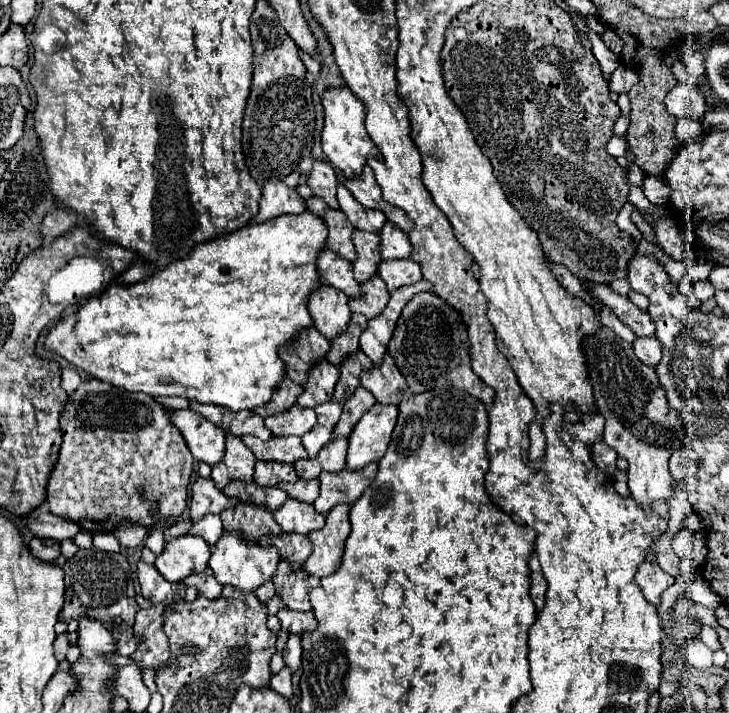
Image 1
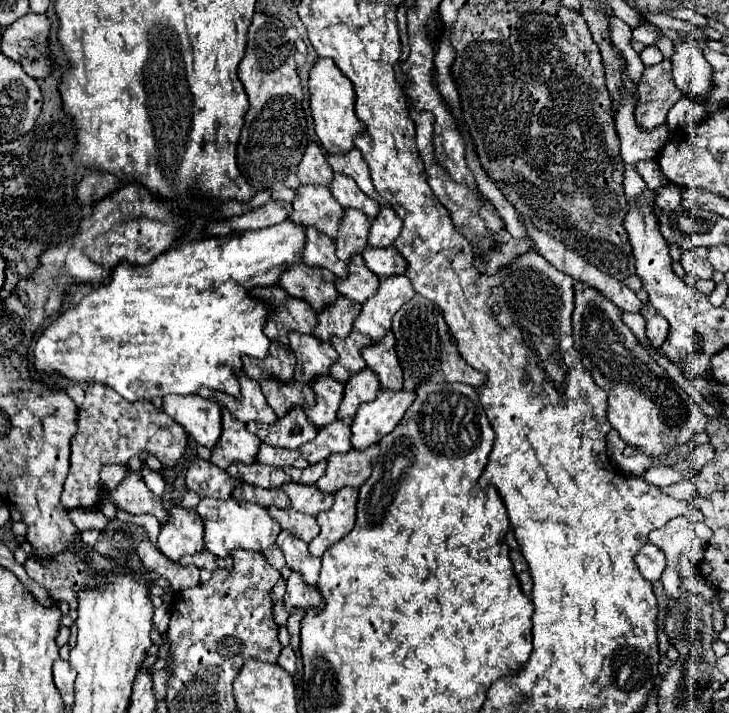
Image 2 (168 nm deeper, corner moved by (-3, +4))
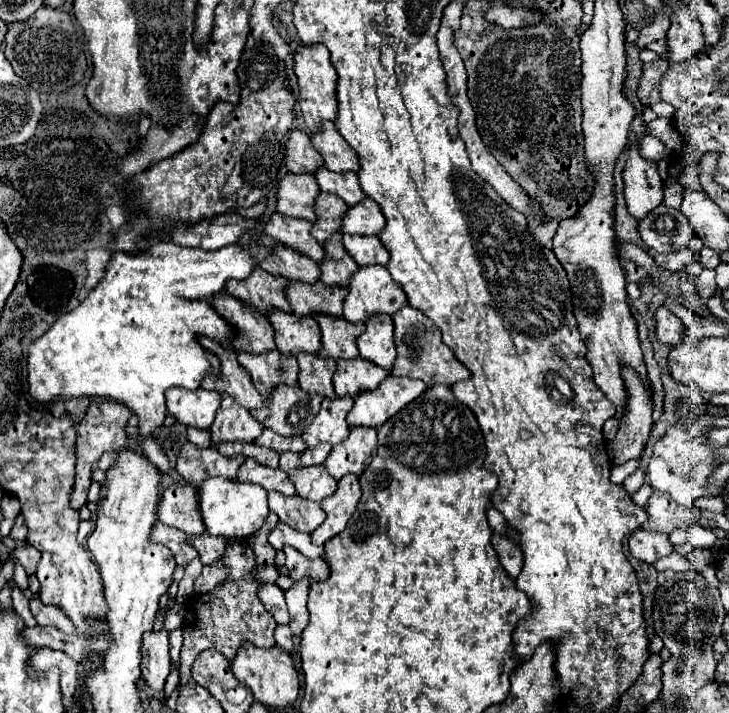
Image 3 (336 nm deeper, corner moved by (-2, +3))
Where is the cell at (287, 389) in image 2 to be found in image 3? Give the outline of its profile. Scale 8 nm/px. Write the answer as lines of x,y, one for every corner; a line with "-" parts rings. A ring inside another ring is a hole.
270,351
262,355
252,355
252,353
238,353
240,365
250,373
256,389
260,395
270,401
272,393
280,385
288,387
298,387
298,361
296,357
282,355
280,351

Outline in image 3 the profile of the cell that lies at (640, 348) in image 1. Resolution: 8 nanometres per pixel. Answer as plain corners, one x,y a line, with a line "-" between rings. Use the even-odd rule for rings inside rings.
660,307
654,313
654,319
656,319
656,337
658,337
658,341
664,343
664,345
670,345
670,347
678,345
680,335
682,335
682,321
664,307

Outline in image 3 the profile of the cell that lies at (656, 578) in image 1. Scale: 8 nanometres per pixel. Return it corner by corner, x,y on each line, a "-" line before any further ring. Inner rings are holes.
636,531
628,541
632,557
638,561
644,561
648,565
654,565
658,559
670,555
674,549
668,541
668,535
664,533
650,533
650,531

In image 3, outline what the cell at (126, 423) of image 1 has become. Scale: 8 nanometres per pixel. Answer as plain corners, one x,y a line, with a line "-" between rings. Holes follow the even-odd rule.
102,401
102,403
92,403
84,415
84,419
78,425
78,437
76,437
76,477
74,477
74,487
70,493
70,507
80,509
86,505
88,497
88,487
92,481
92,465
102,457
106,451
120,451
128,449
128,433
126,425
132,417
132,411
116,401

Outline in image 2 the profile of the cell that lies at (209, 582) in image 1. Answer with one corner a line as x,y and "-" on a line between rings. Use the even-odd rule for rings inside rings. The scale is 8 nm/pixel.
201,550
193,556
183,556
181,558
181,564
195,564
197,568
207,568
209,572
213,572
215,568
225,568
231,564
231,558
219,558
219,556
213,556
211,552
207,550

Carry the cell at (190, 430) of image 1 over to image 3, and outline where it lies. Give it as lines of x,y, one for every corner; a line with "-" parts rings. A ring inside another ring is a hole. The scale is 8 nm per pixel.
172,387
166,393
168,411
174,413
178,423
196,429
210,429
222,397
216,391
188,391
182,387

